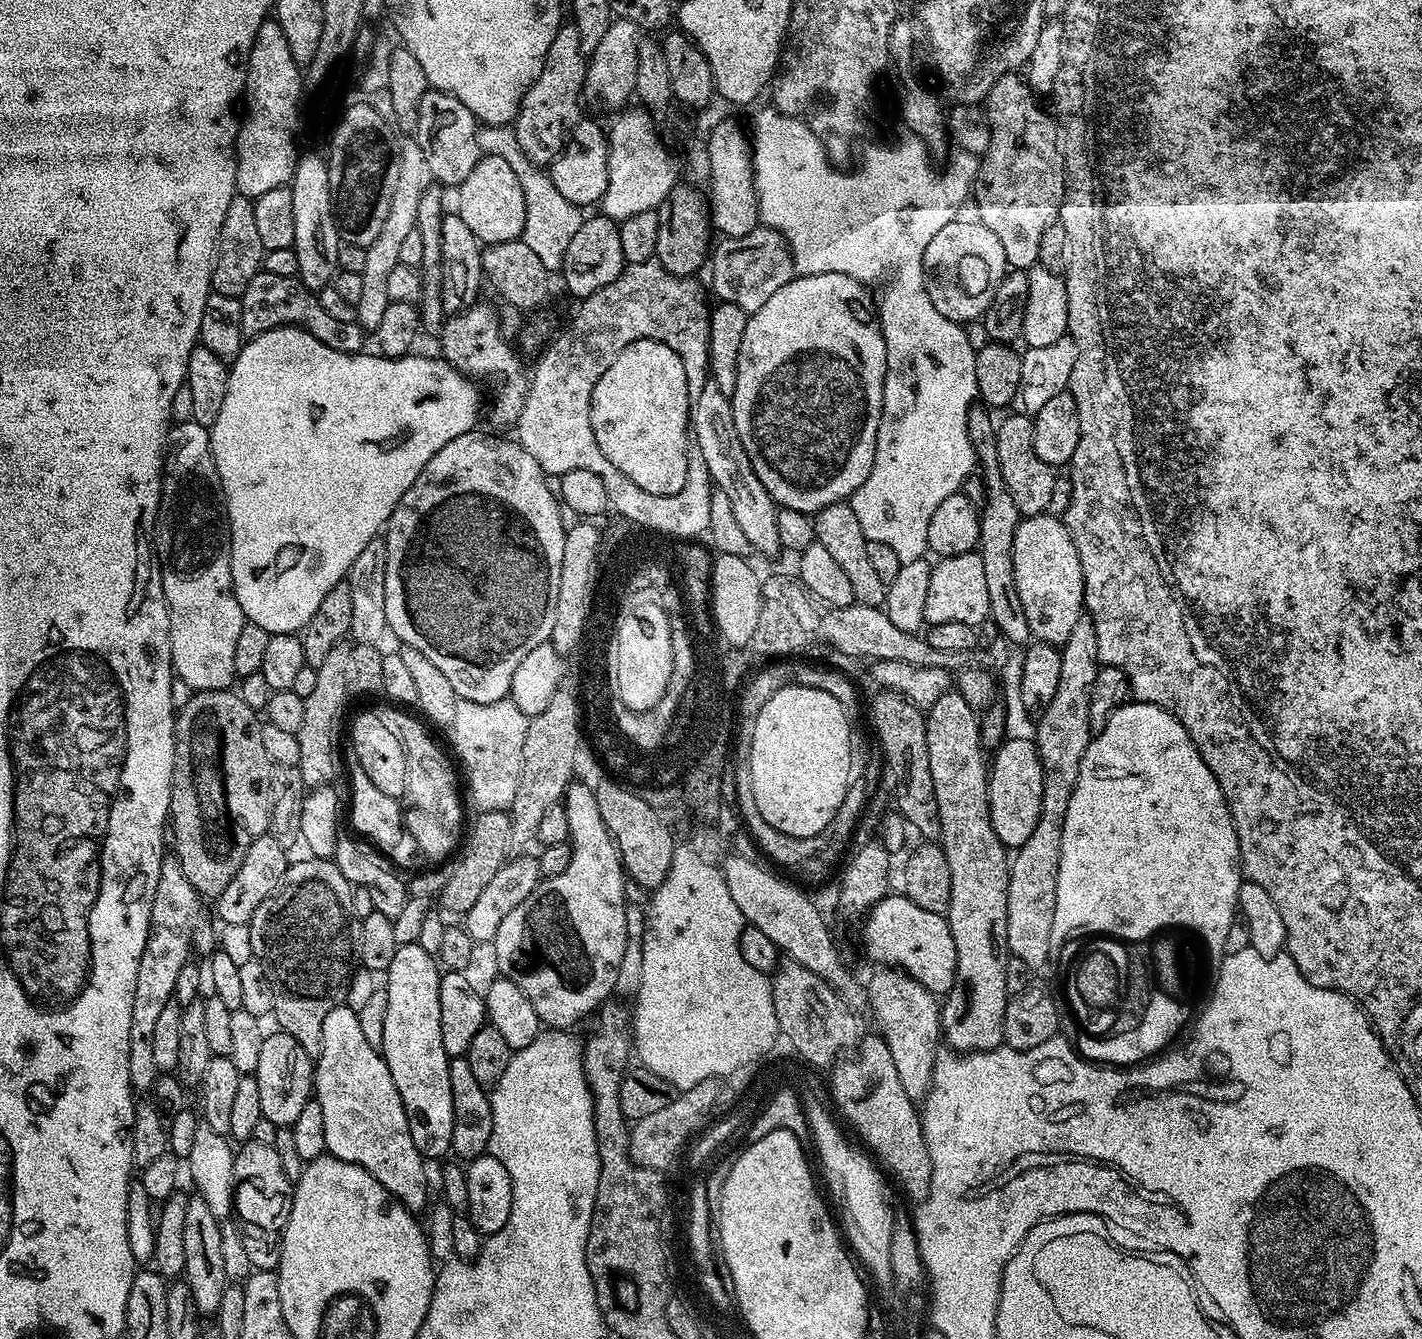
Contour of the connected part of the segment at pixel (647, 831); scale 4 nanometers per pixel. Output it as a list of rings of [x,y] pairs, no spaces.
[[[608,778],[600,781],[596,797],[598,811],[602,814],[605,826],[608,827],[608,833],[616,842],[620,863],[624,865],[624,871],[630,877],[631,883],[633,880],[640,888],[655,890],[671,869],[672,846],[663,825],[640,800],[635,796],[629,796],[628,792],[620,791],[620,788],[612,785]]]

